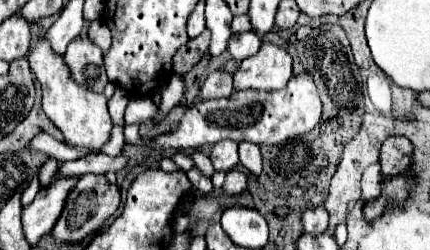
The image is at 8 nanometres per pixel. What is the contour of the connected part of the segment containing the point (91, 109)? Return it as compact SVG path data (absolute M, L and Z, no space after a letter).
M39 38L37 42L33 42L31 52L29 52L29 64L35 78L41 82L41 88L43 88L43 112L63 132L65 144L75 146L75 148L85 148L89 150L89 154L99 154L101 148L109 142L111 128L113 128L105 96L95 94L75 84L69 76L69 68L65 66L63 58L53 54L45 38Z

